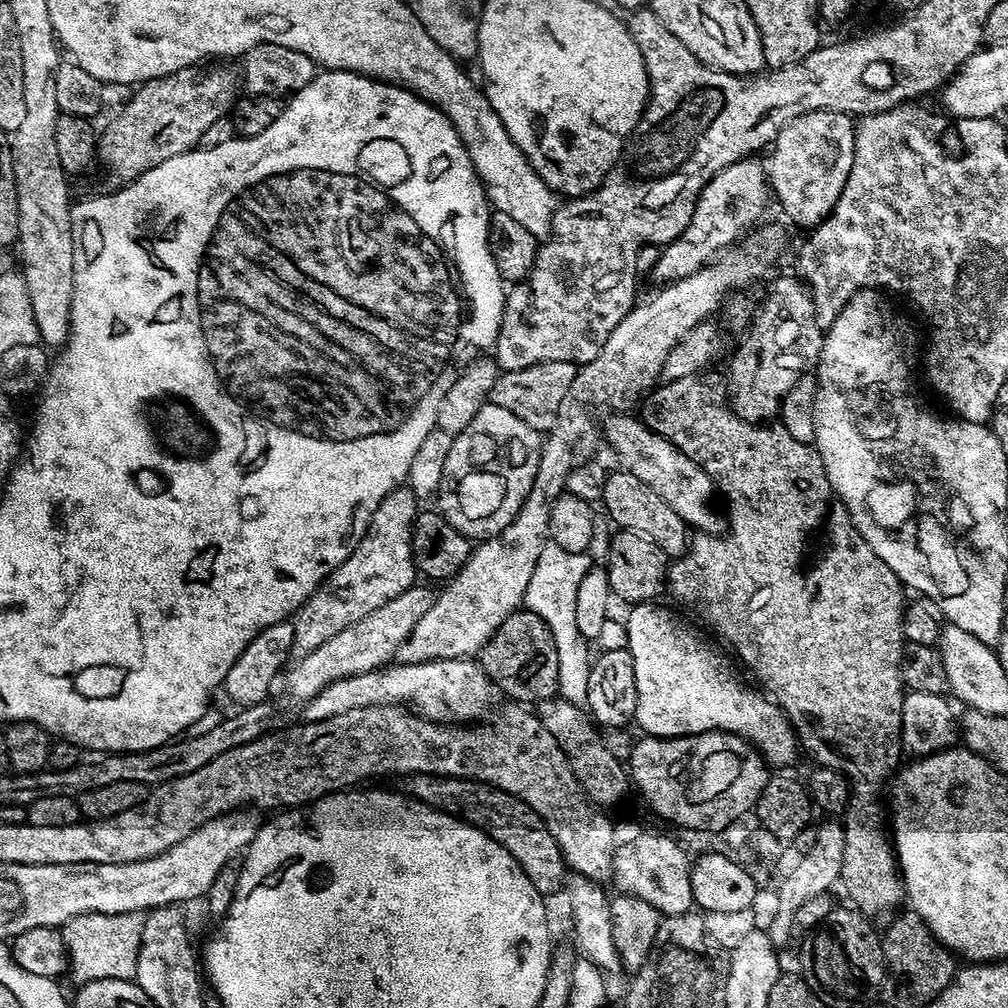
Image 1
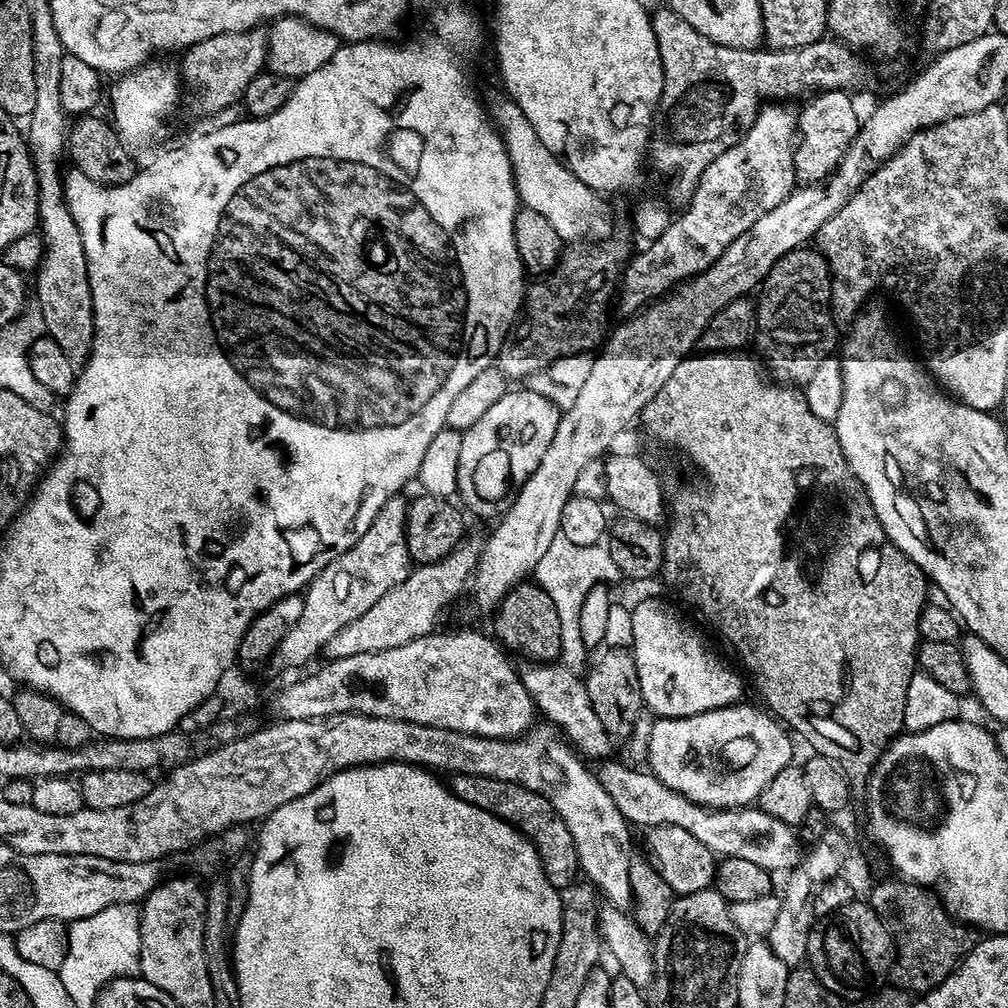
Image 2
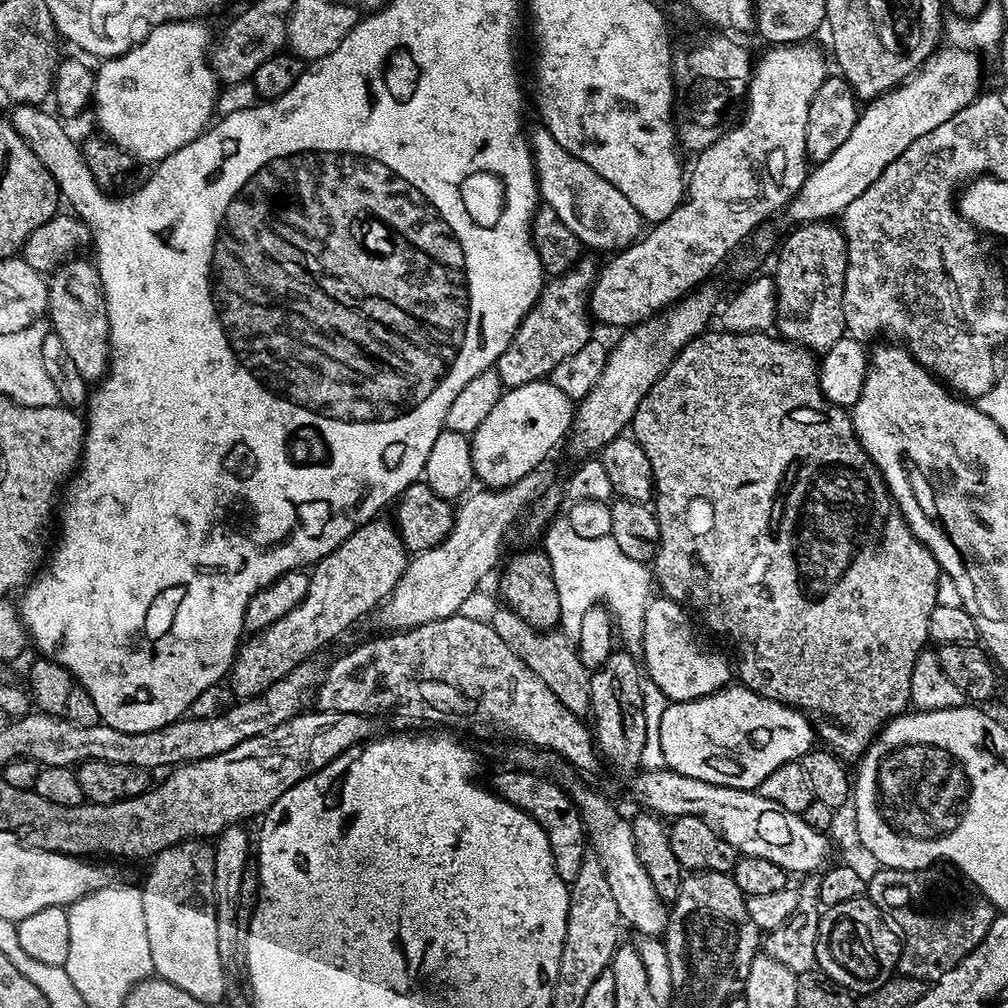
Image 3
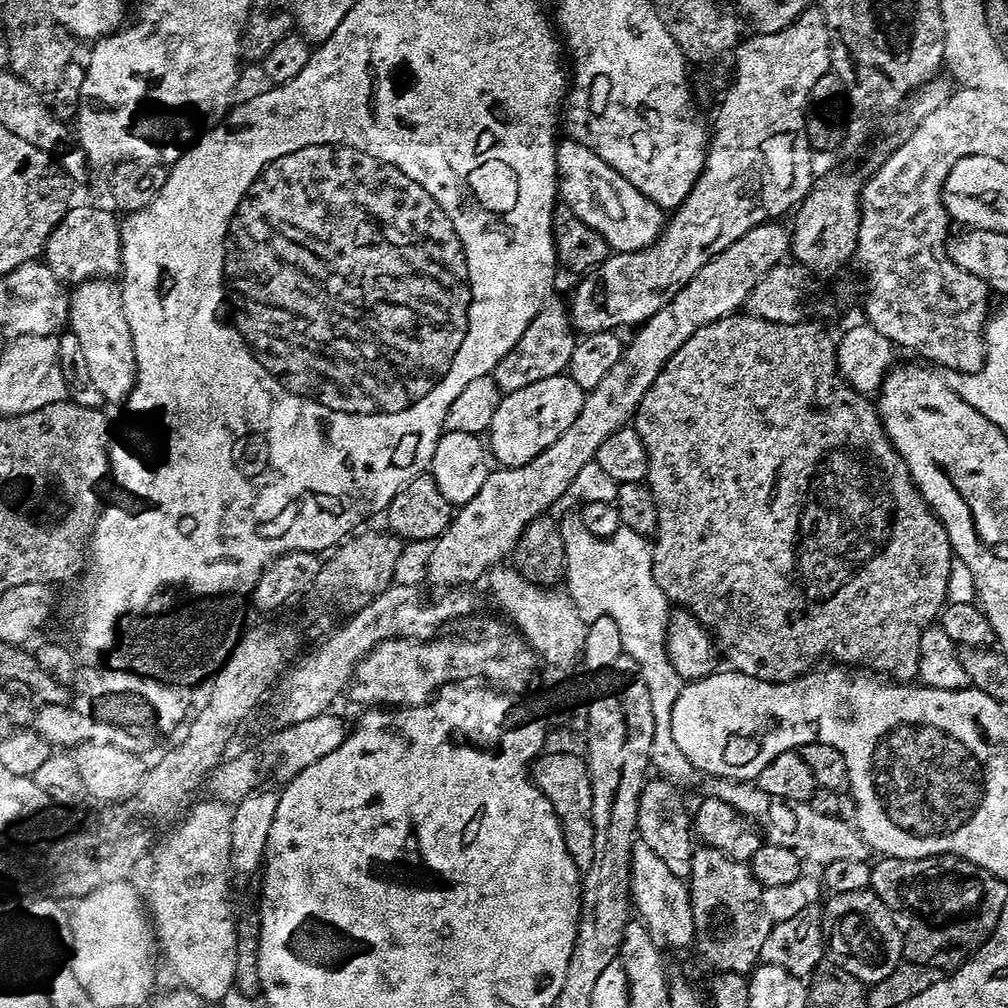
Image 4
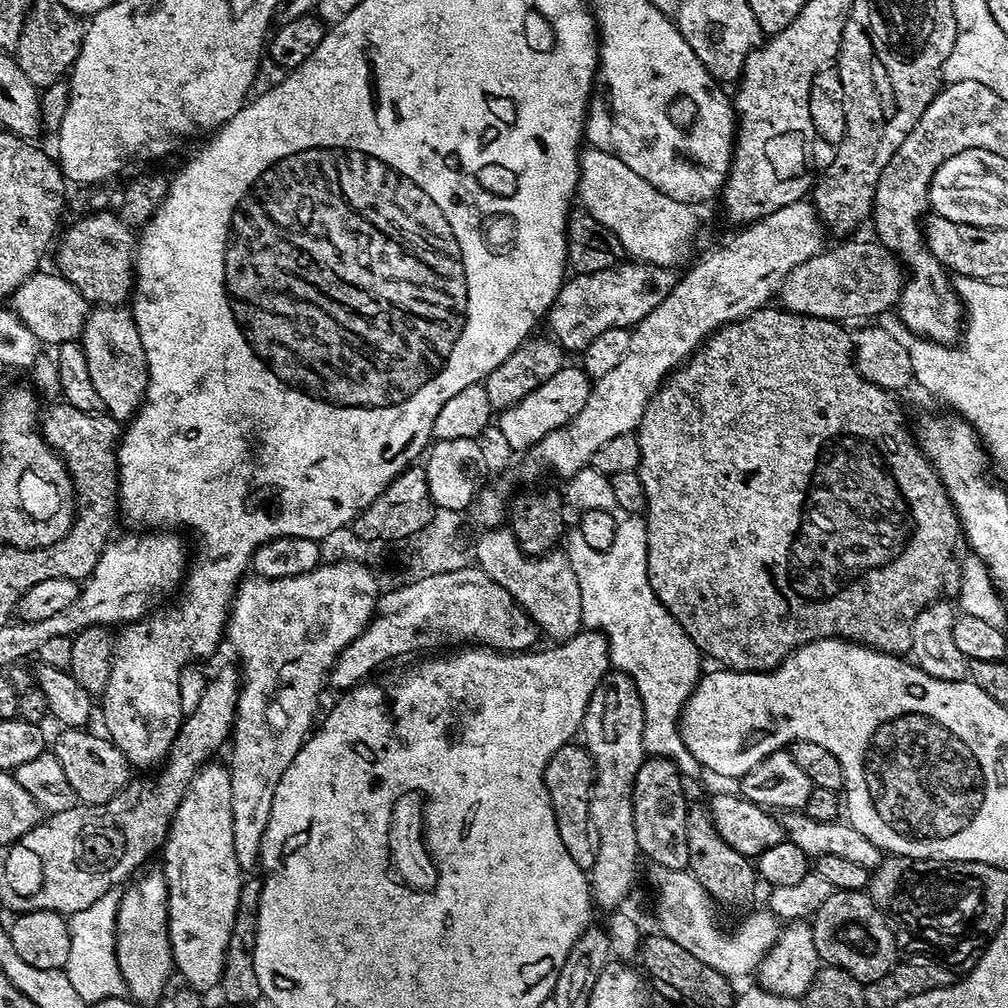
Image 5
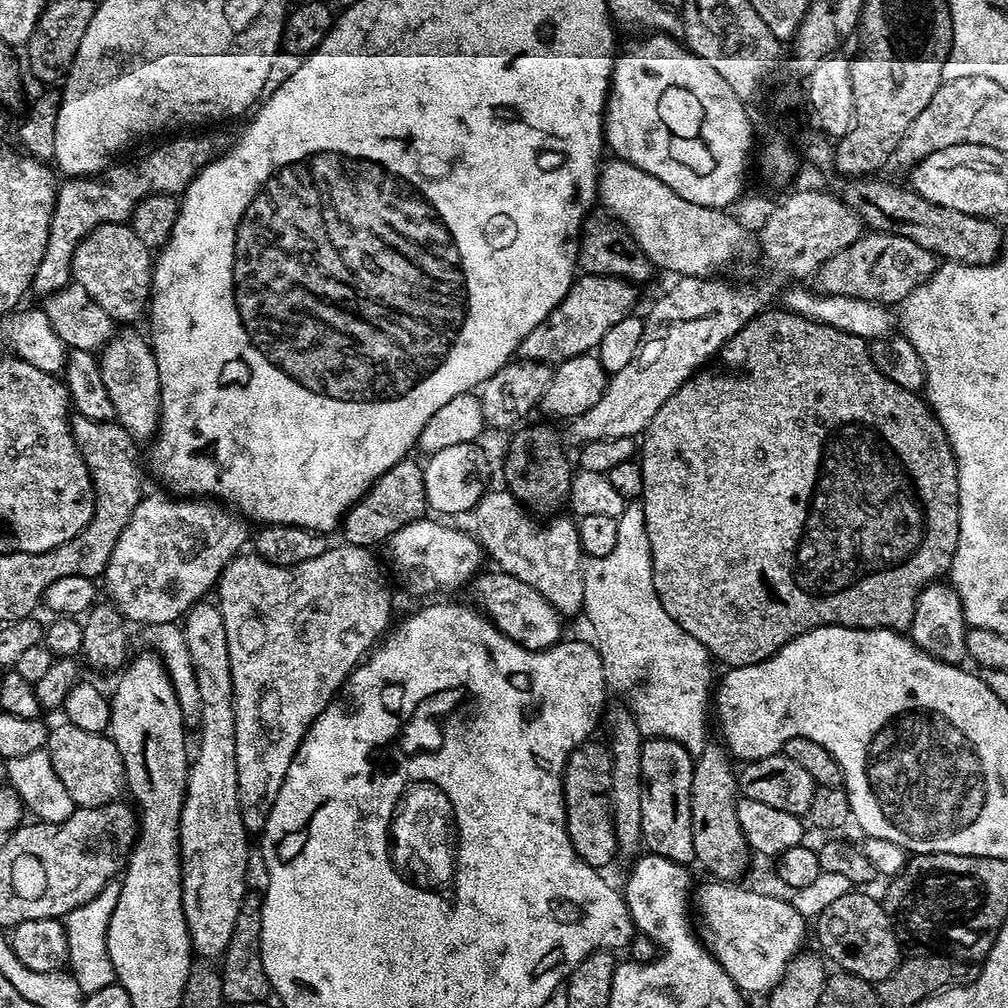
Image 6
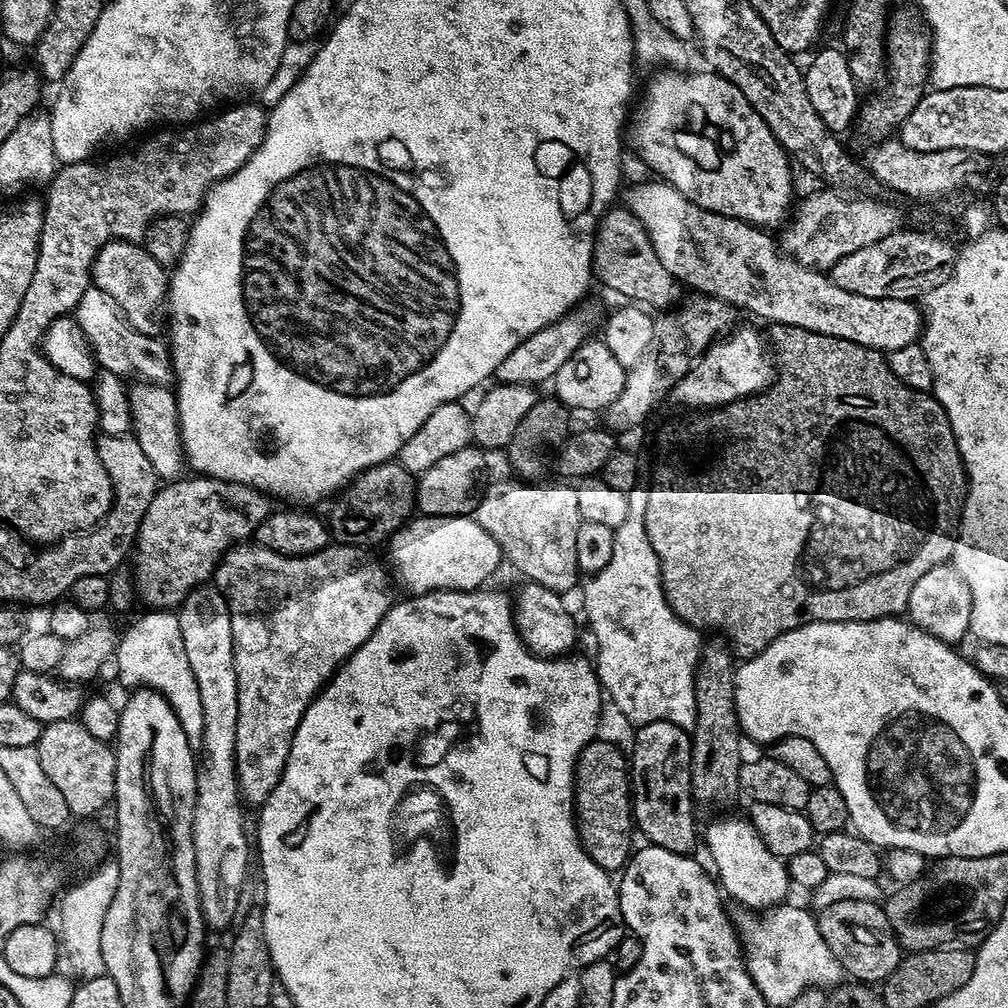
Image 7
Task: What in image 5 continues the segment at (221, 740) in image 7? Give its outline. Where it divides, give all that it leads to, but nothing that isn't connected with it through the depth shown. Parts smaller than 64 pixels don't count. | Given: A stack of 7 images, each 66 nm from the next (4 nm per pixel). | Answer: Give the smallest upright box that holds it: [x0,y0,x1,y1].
[162,762,246,994]

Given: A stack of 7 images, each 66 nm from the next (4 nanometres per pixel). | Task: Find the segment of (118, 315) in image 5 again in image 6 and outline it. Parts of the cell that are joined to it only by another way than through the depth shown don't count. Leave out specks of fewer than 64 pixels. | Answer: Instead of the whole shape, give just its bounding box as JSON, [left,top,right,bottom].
[98,332,160,442]

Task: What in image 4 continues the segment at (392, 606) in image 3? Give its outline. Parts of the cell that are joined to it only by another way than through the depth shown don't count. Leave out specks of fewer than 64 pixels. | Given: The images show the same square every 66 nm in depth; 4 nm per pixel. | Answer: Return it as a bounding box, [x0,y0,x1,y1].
[428,222,790,590]

